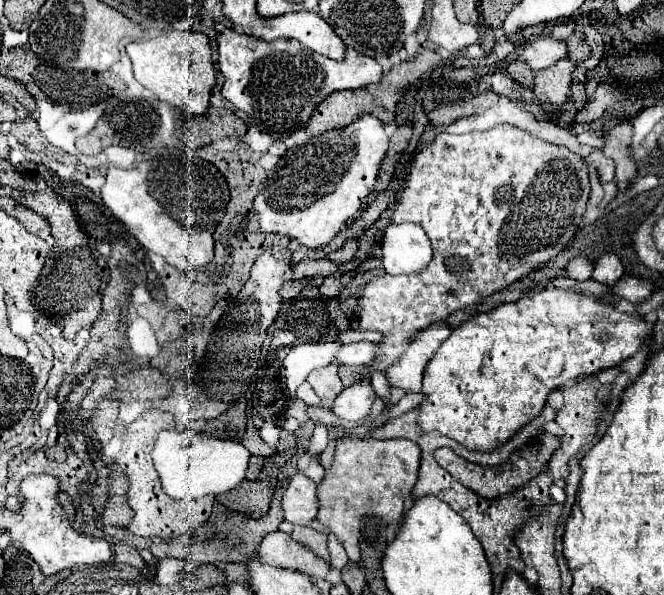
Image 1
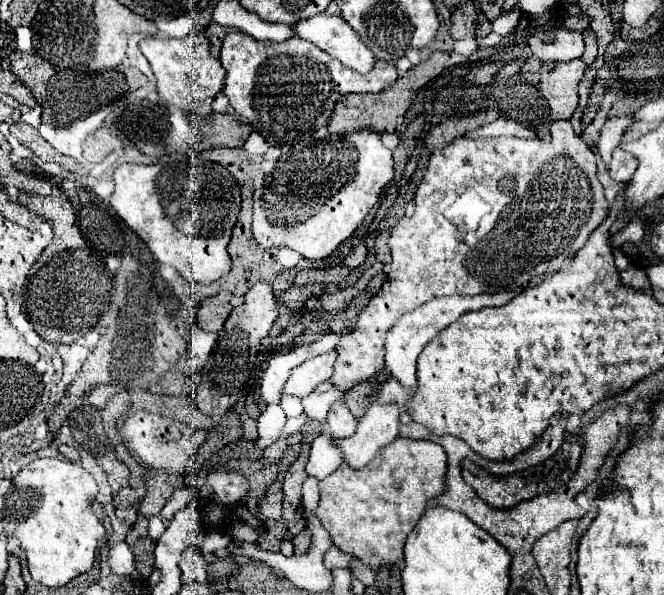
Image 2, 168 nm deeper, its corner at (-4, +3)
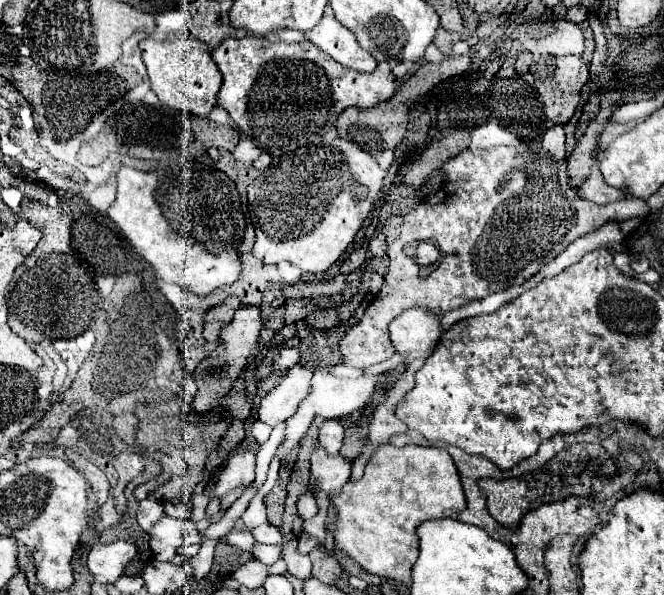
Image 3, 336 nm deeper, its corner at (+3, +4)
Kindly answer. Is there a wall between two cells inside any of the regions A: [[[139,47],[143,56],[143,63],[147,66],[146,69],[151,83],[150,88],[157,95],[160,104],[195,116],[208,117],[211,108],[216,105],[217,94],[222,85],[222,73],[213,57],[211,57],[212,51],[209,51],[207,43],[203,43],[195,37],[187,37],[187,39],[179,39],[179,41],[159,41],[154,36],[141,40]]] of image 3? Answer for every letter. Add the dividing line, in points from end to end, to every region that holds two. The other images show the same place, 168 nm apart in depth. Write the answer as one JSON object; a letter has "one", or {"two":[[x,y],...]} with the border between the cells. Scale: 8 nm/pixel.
{"A":"one"}

